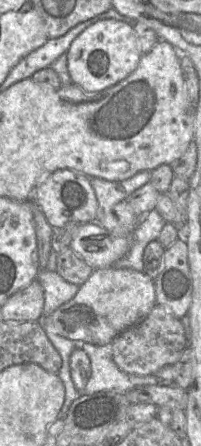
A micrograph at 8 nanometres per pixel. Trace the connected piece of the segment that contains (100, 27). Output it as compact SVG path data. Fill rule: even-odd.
M115 19L99 20L88 26L71 43L67 65L74 84L87 92L99 92L129 76L138 66L142 50L131 24Z

